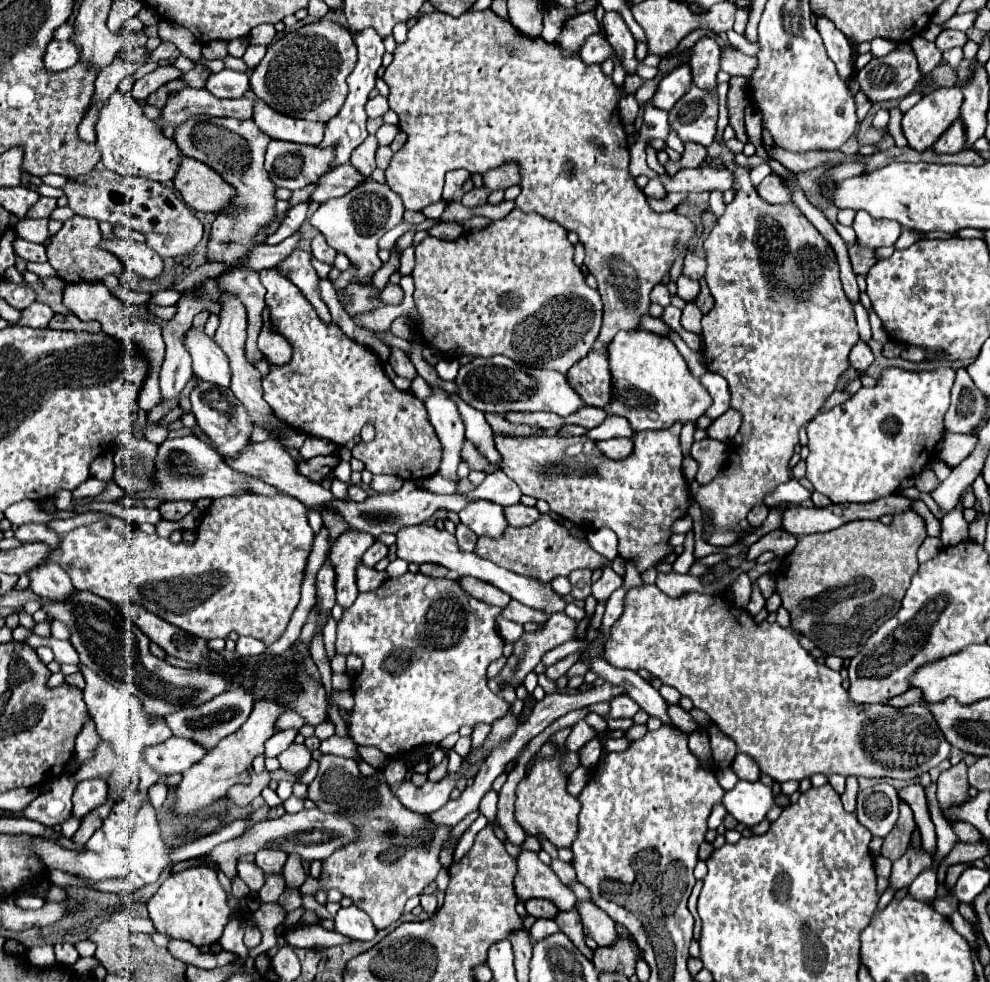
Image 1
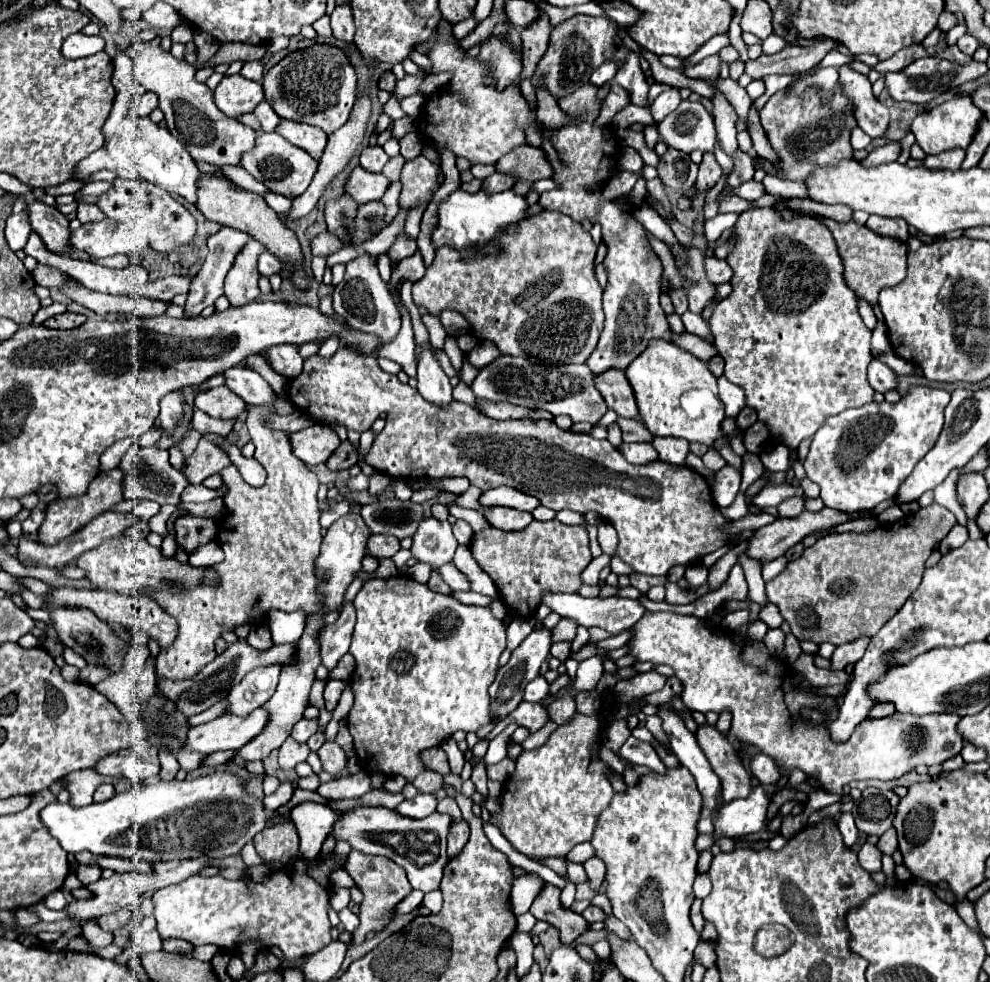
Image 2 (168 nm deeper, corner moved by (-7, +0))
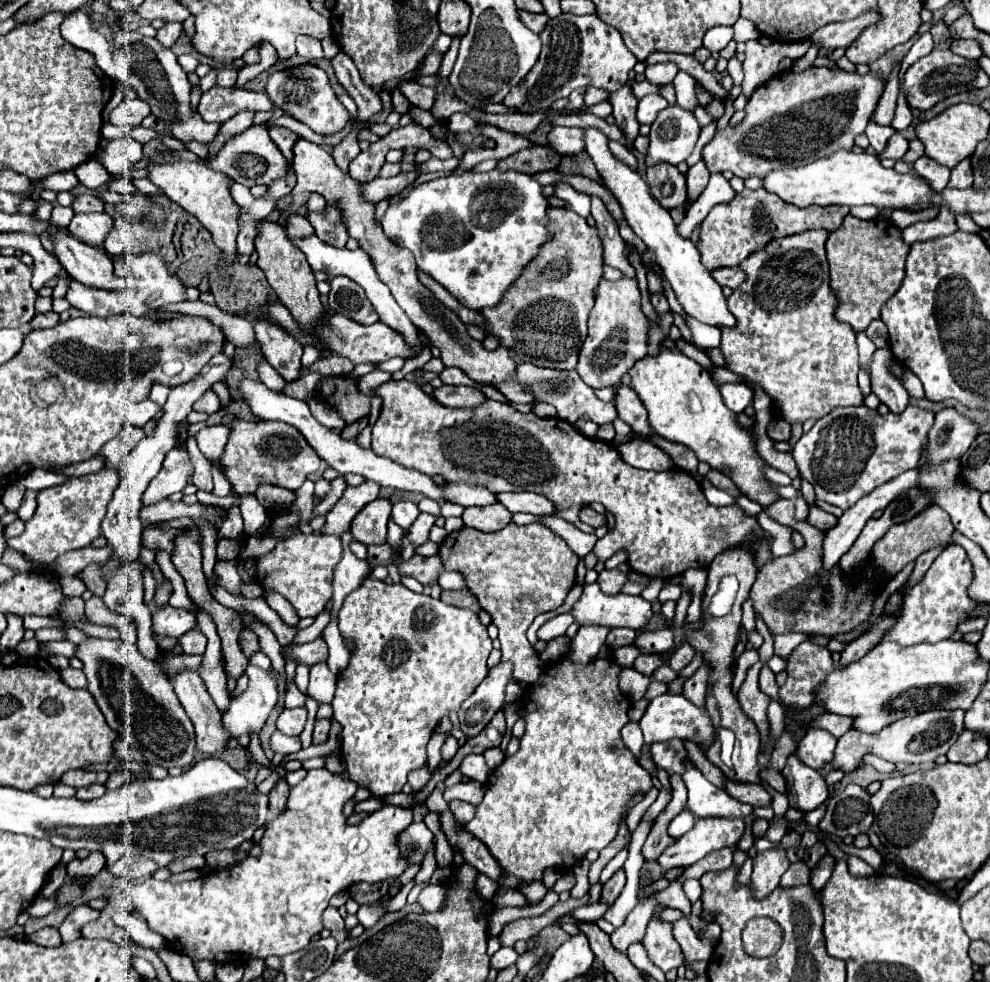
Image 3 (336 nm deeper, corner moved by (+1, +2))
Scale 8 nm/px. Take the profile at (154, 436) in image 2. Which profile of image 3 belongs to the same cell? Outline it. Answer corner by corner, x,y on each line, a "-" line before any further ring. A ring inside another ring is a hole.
104,469
84,477
70,477
56,487
42,489
38,493
36,513
30,521
26,521
26,529
20,537
8,539
8,547
24,555
28,561
42,565
46,573
50,573
54,561
62,553
88,547
100,535
100,523
106,515
106,505
110,503
116,485
118,473
114,473
114,469

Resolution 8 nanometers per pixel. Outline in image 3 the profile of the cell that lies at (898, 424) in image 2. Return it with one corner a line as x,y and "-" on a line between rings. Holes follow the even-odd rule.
866,405
838,407
838,409
832,409
832,413
828,413
826,417
818,419
816,425
800,437
792,455
794,455
794,461
798,465
802,479
814,485
816,499
822,499
840,509
848,509
858,499
862,499
866,493
892,481
900,473
916,467
918,457
922,453
922,441
926,441
926,435
930,431
932,423
934,423
934,415
930,411
918,409
914,405
908,405
904,409
904,413
900,413
900,415
894,415
894,413
880,415
878,411
868,409

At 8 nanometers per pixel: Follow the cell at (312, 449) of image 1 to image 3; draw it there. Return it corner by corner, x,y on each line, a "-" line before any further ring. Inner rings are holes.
234,421
228,443
218,463
224,467
224,475
232,485
232,491
242,497
256,495
256,489
262,483
296,491
306,481
306,477
320,467
320,457
314,453
314,449
310,449
310,445
306,445
306,441
302,441
302,435
292,425
286,425
282,421

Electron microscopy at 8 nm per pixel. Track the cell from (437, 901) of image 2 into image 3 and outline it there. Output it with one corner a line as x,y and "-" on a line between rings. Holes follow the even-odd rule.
428,885
422,893
420,893
420,897
418,897
418,903
422,905
422,909
424,911
428,911
428,913
432,913
432,911
438,911
440,907
442,907
442,899
446,897
446,887
442,887
442,885

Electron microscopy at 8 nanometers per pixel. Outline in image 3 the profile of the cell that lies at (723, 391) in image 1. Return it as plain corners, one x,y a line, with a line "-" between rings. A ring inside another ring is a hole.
724,383
720,387
720,393
724,397
724,403
730,411
734,413
742,413
754,399
754,393
748,385
744,383

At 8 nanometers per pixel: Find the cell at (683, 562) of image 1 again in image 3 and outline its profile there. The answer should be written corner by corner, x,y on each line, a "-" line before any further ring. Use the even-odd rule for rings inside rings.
667,584
661,589
659,593
659,600
661,603
668,600
677,601
681,597
681,593
682,588
680,586

